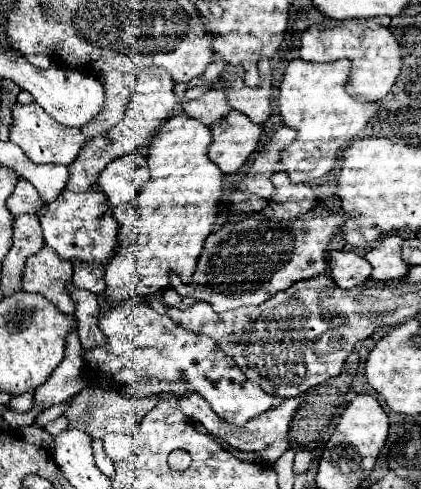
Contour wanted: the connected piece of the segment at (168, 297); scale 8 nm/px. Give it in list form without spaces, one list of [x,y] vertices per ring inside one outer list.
[[[169,288],[169,290],[163,292],[163,302],[165,302],[169,308],[189,308],[189,306],[195,304],[193,298],[183,298],[183,296],[179,296],[173,288]]]

